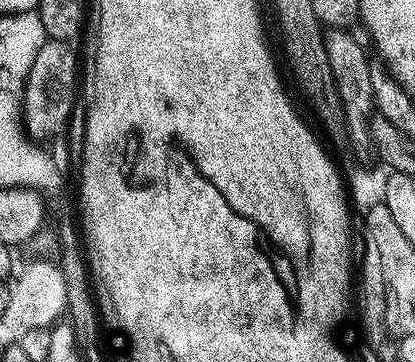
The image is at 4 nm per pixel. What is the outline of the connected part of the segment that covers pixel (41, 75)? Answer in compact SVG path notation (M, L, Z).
M54 38L45 41L39 48L39 56L35 56L35 64L31 64L29 79L25 82L25 100L23 103L23 122L39 140L53 138L66 133L69 115L74 102L79 98L79 58L74 47L67 42Z

